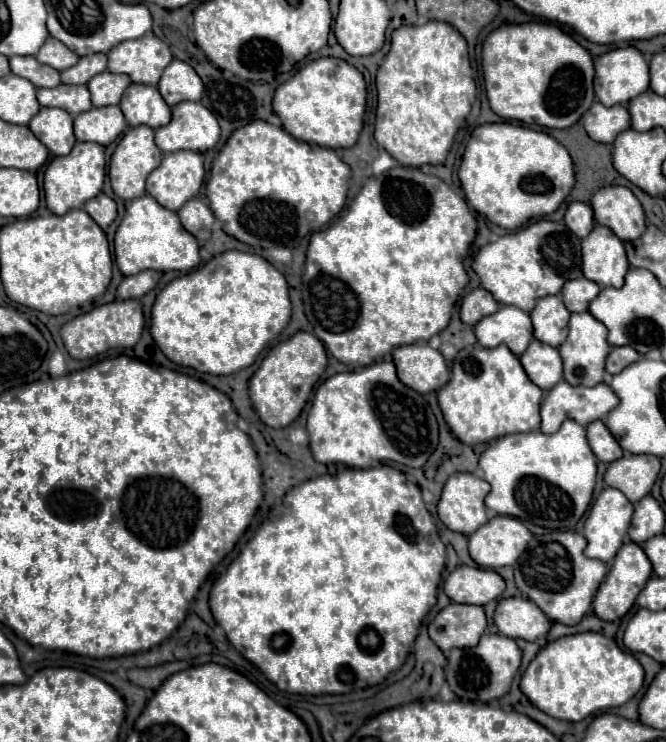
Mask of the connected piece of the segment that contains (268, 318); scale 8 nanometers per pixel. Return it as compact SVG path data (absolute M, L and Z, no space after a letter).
M226 251L212 257L206 265L172 279L156 297L152 307L150 335L160 351L182 367L192 367L202 373L230 375L256 361L264 347L278 337L278 333L290 321L288 283L266 259L242 251Z

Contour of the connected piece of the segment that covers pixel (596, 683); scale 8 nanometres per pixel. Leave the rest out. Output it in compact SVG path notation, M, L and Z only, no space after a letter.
M578 633L560 637L540 649L522 673L520 689L546 715L576 723L596 711L622 707L640 691L642 683L642 665L634 655L624 653L614 639L600 633Z

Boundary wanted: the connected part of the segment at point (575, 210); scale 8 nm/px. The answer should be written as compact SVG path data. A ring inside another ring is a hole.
M570 203L568 209L566 209L566 215L564 215L564 221L566 221L566 227L580 239L584 239L592 227L594 227L594 219L592 219L592 207L588 203Z

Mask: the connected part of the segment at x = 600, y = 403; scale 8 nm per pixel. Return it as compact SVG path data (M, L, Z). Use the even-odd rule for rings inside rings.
M560 381L554 389L550 389L540 405L540 417L542 417L542 423L540 423L540 431L542 433L552 433L552 431L558 431L560 429L560 423L564 419L572 419L576 423L580 423L582 427L586 427L588 423L592 421L598 421L602 419L606 413L610 413L616 405L620 403L620 399L616 399L616 393L604 385L604 383L598 383L594 387L572 387L564 381Z

